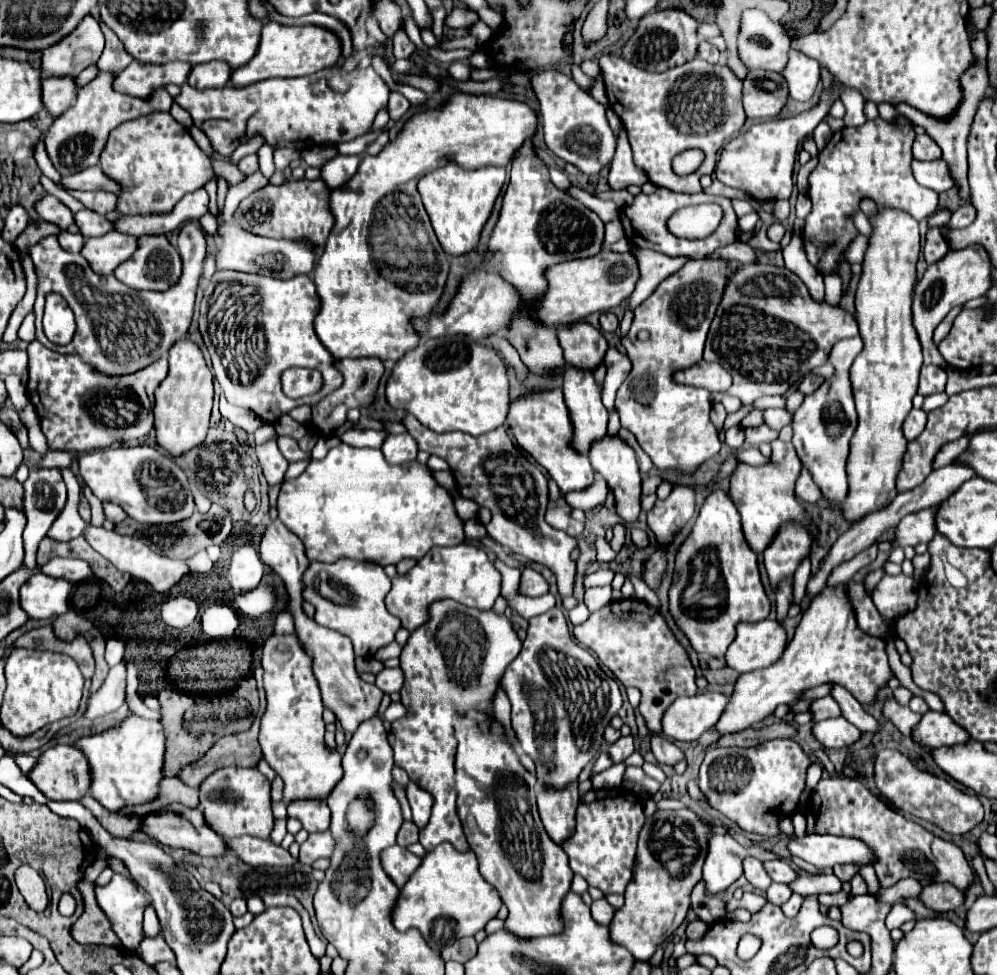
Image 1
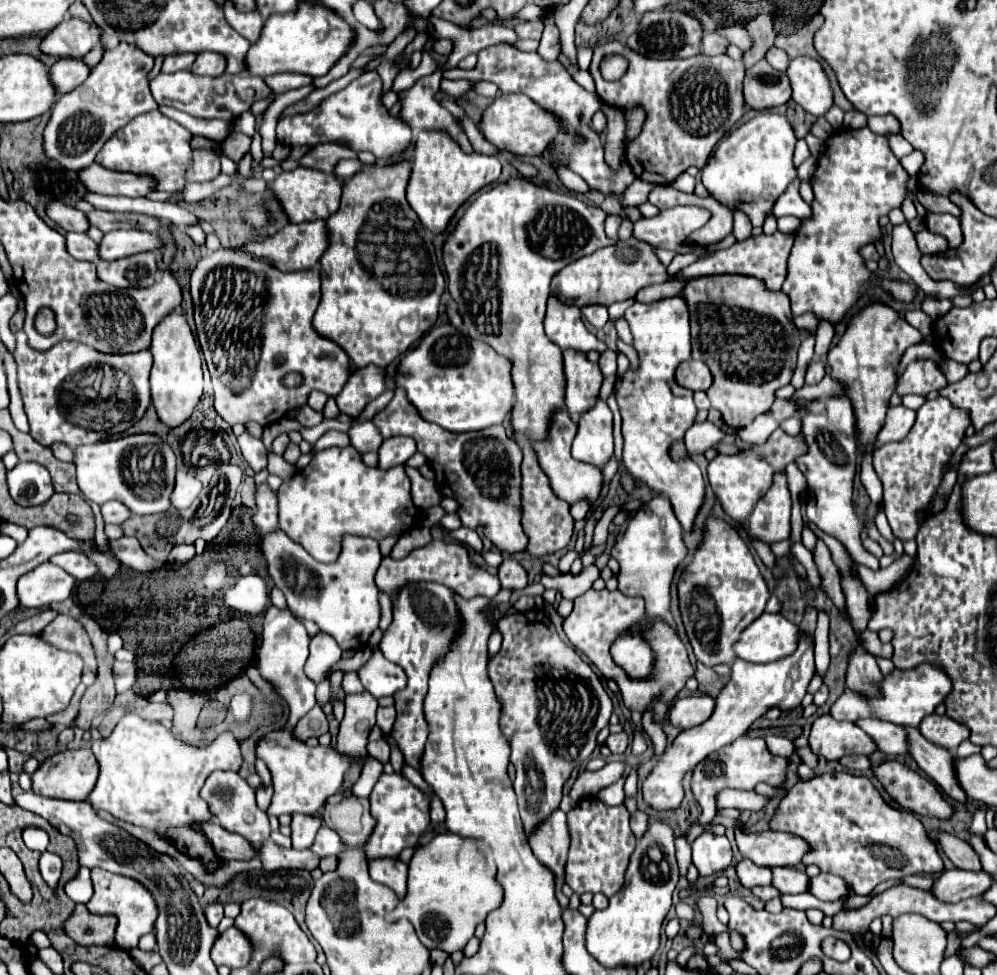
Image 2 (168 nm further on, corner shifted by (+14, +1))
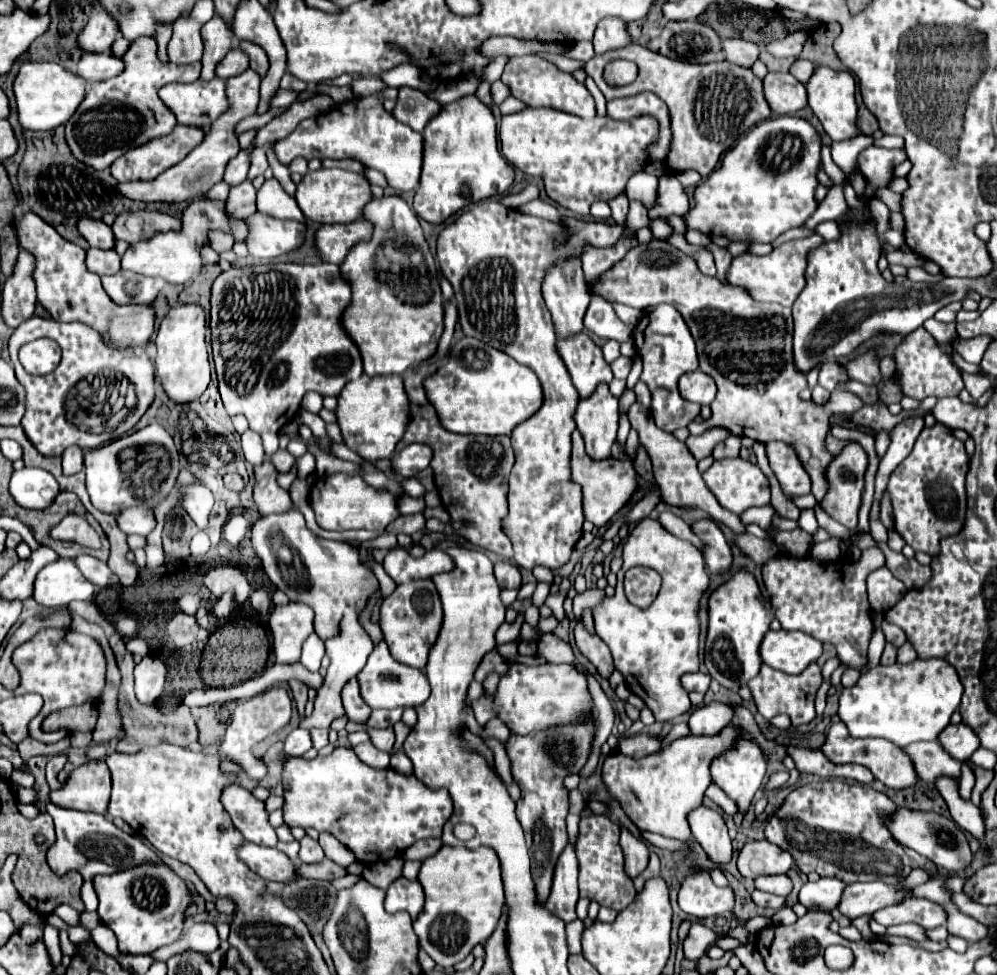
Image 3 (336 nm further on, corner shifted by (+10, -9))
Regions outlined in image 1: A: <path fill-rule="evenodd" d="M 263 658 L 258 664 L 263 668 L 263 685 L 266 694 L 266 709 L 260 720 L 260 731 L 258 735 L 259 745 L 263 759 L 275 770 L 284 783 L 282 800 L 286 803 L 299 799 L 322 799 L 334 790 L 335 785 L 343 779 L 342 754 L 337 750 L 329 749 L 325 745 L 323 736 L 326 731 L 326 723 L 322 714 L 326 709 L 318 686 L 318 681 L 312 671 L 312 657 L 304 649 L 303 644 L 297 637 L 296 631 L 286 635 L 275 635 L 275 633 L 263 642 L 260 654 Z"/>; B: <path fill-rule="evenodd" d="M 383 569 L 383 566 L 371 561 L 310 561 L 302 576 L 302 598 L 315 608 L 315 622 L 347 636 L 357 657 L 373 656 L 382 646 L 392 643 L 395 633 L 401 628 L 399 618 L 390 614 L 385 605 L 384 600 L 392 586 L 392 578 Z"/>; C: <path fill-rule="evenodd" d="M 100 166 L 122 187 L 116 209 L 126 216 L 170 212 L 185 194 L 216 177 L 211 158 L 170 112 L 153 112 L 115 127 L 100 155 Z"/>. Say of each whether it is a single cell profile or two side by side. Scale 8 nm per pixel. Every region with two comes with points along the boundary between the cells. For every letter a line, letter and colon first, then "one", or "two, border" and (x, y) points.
A: one
B: one
C: one

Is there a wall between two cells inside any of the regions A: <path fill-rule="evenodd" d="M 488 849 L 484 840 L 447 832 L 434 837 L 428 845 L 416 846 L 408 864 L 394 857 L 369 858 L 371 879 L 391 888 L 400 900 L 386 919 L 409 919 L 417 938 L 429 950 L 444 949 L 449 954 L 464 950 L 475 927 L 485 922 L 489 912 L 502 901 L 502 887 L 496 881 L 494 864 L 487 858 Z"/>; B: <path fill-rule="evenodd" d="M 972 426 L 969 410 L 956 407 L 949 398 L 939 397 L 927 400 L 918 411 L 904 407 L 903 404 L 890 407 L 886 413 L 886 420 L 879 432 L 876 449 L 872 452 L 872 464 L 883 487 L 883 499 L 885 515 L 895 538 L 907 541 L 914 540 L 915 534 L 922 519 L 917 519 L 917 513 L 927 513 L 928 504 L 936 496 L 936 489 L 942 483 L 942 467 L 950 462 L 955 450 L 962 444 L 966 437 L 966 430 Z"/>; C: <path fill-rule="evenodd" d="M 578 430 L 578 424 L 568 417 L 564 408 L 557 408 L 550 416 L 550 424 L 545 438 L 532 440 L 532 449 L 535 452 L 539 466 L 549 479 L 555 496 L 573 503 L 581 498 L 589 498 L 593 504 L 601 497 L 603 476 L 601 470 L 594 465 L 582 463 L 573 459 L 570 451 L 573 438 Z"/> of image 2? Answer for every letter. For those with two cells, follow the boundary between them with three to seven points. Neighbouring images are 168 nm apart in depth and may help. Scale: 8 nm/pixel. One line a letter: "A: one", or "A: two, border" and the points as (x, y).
A: two, border (408, 864), (405, 892), (400, 900)
B: two, border (916, 412), (914, 423), (901, 440), (885, 442), (876, 448)
C: one

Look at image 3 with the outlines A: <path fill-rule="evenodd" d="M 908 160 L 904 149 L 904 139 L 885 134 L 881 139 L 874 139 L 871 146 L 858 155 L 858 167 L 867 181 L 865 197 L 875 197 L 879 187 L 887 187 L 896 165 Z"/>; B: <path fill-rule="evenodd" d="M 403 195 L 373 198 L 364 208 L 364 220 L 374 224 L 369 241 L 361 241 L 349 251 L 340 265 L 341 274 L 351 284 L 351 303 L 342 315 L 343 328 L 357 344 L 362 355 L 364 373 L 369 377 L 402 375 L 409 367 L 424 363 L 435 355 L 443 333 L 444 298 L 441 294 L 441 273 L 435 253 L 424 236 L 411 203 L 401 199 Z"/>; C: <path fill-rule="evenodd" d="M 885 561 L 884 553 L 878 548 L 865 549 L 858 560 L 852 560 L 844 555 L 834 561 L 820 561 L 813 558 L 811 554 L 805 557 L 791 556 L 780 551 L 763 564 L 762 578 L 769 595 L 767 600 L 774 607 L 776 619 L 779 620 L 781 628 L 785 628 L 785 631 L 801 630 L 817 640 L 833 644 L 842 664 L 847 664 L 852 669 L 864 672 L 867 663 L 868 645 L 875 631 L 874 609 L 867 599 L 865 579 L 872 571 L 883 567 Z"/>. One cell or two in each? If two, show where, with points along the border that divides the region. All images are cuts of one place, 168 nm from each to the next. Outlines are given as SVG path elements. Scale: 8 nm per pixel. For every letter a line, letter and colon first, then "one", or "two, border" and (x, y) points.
A: two, border (872, 145), (885, 148), (903, 148)
B: one
C: one

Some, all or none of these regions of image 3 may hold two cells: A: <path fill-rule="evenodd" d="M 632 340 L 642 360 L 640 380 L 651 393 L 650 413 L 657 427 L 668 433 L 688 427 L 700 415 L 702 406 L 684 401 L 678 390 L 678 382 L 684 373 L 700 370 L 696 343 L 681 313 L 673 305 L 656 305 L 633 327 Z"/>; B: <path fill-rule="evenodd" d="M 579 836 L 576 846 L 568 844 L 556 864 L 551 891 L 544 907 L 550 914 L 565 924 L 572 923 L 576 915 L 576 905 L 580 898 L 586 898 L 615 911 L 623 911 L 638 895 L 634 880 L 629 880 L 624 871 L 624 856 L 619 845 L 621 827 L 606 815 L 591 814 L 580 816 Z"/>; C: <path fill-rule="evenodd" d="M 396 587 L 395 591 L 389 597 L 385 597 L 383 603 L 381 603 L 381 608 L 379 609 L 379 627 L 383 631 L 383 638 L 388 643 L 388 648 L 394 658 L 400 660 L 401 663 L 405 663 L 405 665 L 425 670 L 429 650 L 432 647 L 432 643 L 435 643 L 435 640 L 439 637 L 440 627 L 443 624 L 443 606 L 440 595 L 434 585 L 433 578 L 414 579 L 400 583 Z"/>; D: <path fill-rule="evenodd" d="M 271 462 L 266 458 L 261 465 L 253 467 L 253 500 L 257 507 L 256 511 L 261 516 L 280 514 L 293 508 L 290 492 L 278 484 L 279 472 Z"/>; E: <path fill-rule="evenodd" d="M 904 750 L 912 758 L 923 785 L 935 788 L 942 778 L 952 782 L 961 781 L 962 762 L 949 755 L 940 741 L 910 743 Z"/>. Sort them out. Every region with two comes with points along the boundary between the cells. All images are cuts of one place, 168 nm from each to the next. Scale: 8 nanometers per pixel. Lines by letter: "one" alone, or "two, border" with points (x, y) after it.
A: one
B: two, border (575, 846), (577, 892), (580, 897)
C: one
D: one
E: one

